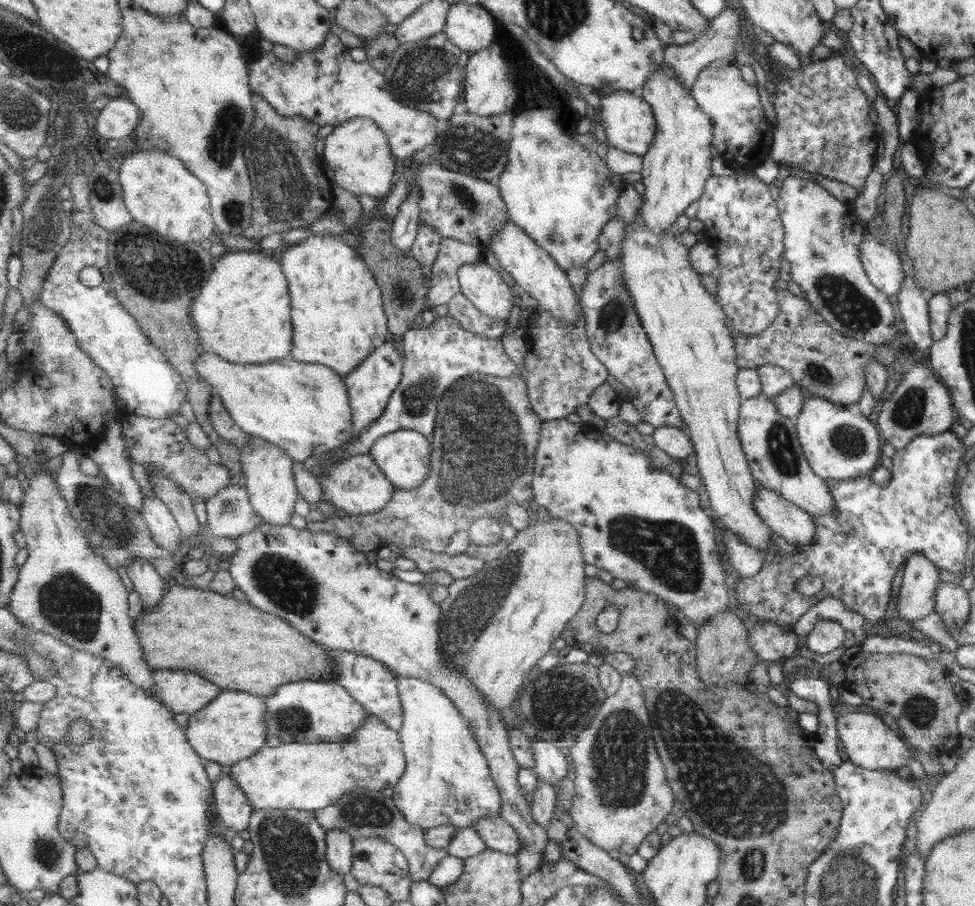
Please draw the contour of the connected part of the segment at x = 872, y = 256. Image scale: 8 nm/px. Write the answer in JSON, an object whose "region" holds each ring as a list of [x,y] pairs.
{"region":[[[864,232],[859,257],[870,282],[879,291],[888,297],[899,293],[907,267],[896,250],[879,244],[874,235]]]}

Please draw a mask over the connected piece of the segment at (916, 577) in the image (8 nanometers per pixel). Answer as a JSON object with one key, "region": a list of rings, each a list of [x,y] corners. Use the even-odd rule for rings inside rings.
{"region":[[[921,554],[907,560],[898,598],[900,619],[909,624],[934,613],[934,593],[938,589],[939,568]]]}

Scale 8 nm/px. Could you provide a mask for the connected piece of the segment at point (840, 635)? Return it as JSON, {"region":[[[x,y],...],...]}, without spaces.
{"region":[[[820,620],[808,632],[804,642],[810,651],[825,655],[834,652],[846,639],[846,630],[834,621]]]}

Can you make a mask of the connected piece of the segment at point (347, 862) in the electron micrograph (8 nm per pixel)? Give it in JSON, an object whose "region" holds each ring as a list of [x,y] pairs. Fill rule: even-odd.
{"region":[[[328,830],[331,867],[344,876],[353,872],[355,841],[347,830]]]}

